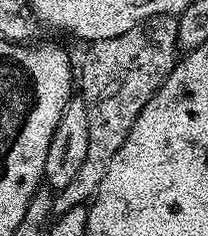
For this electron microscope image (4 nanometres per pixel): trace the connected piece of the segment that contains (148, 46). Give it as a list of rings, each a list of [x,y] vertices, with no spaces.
[[[151,16],[134,26],[134,30],[118,34],[118,38],[93,40],[87,45],[88,53],[78,64],[78,88],[84,91],[82,99],[86,106],[86,122],[90,122],[90,143],[78,170],[78,178],[53,195],[53,213],[70,210],[70,206],[88,204],[95,196],[102,178],[106,178],[106,170],[110,170],[110,161],[118,150],[122,150],[122,142],[126,142],[126,134],[130,134],[130,126],[134,126],[142,106],[150,102],[176,65],[176,21],[176,16]]]

